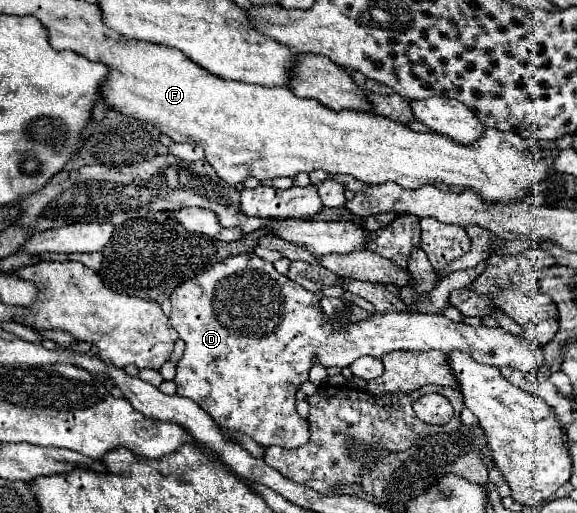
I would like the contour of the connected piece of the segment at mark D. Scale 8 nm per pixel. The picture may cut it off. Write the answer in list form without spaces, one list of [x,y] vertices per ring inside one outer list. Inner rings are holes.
[[[232,254],[222,262],[214,264],[206,272],[186,280],[178,286],[172,296],[172,312],[170,324],[178,332],[178,338],[184,340],[186,350],[176,368],[176,394],[194,400],[210,418],[228,430],[240,430],[254,438],[260,446],[282,446],[282,448],[298,448],[308,442],[310,430],[308,422],[298,416],[294,402],[296,392],[302,382],[308,380],[308,372],[314,364],[330,366],[350,366],[360,356],[382,358],[394,350],[440,350],[440,352],[466,352],[480,364],[496,366],[496,368],[514,368],[520,372],[538,370],[544,364],[542,346],[530,344],[520,336],[512,336],[502,328],[486,328],[486,326],[466,326],[460,322],[452,322],[442,314],[420,314],[420,312],[388,312],[374,314],[366,322],[350,324],[346,328],[334,326],[320,308],[320,296],[308,292],[306,288],[292,282],[288,276],[276,272],[276,268],[258,258],[256,254]]]

